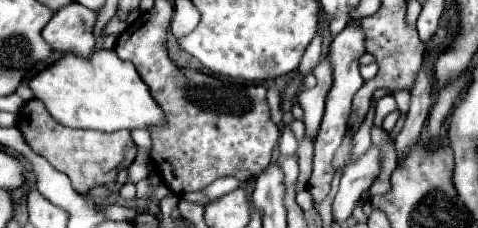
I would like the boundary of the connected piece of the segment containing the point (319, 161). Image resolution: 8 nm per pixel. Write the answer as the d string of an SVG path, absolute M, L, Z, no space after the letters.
M352 22L350 26L346 26L330 44L330 66L332 66L332 88L326 96L326 110L324 110L324 118L318 130L318 136L314 140L314 170L312 176L306 184L306 190L312 194L314 204L320 204L328 194L330 194L330 182L334 176L334 166L332 166L332 158L336 154L336 150L340 148L346 132L348 132L348 118L350 118L350 110L352 110L352 98L354 94L362 88L364 80L358 72L358 58L364 54L364 34L360 28L356 28L356 22Z

